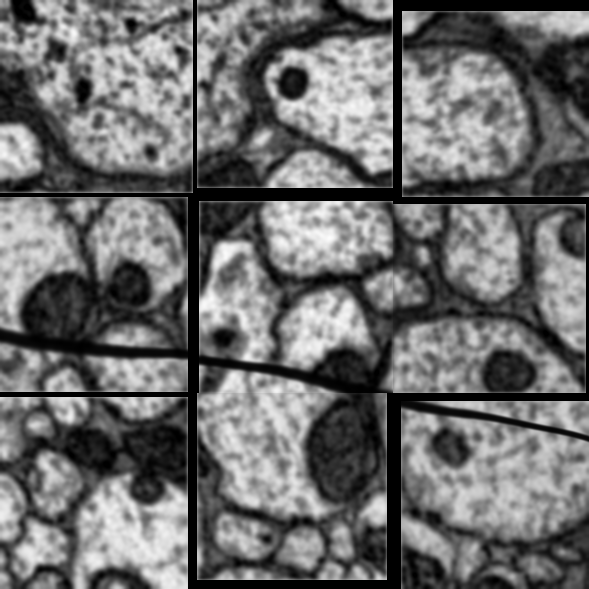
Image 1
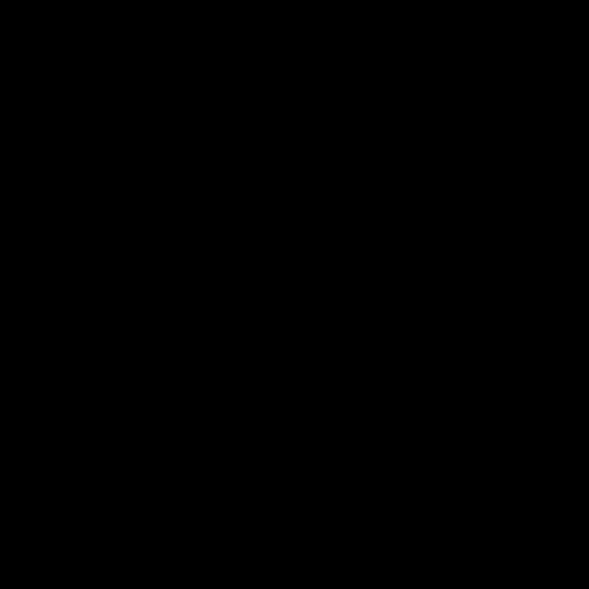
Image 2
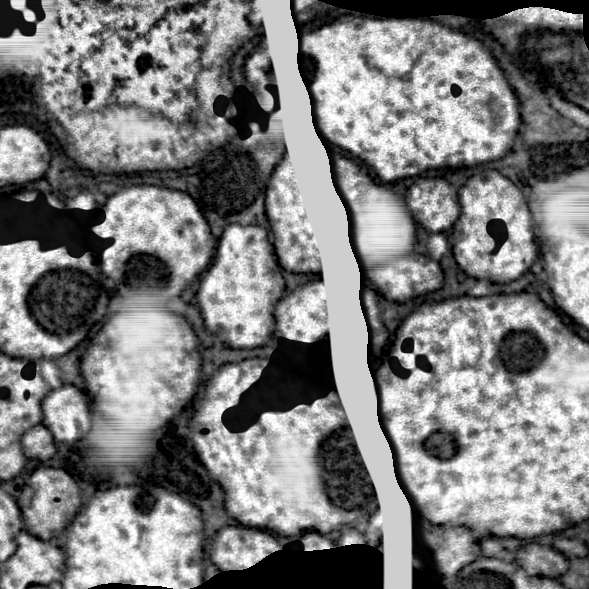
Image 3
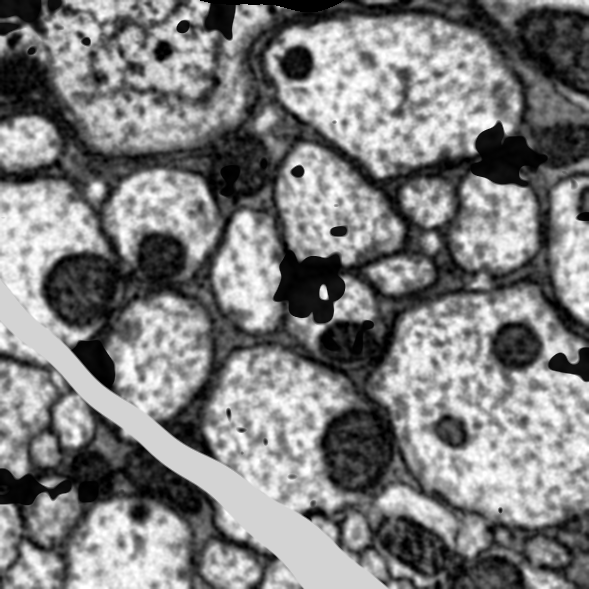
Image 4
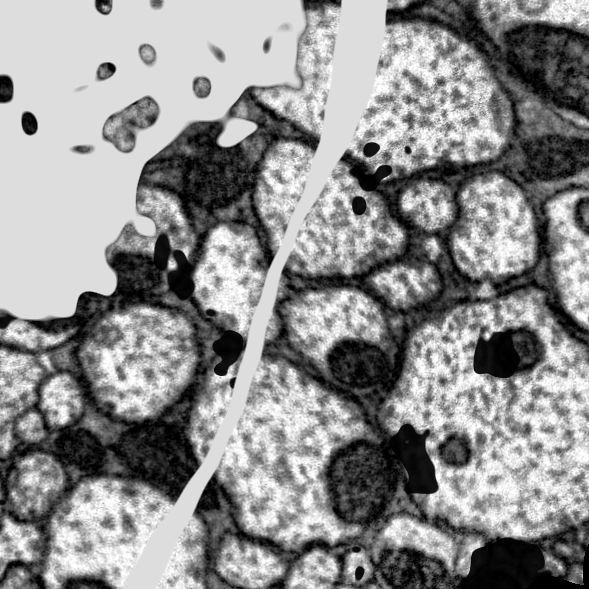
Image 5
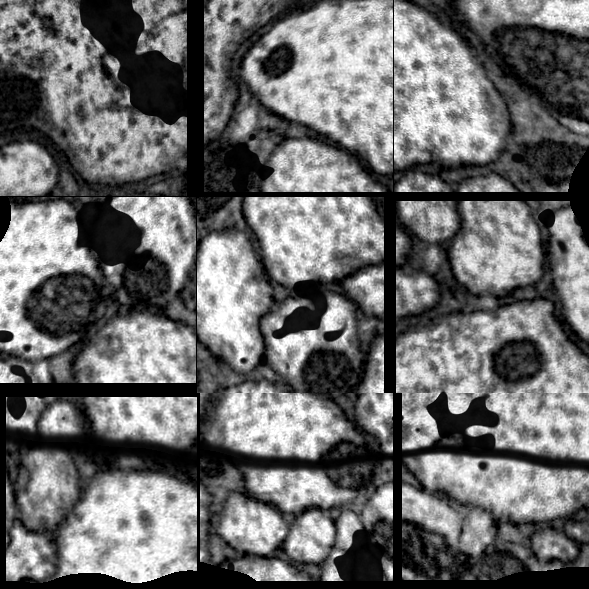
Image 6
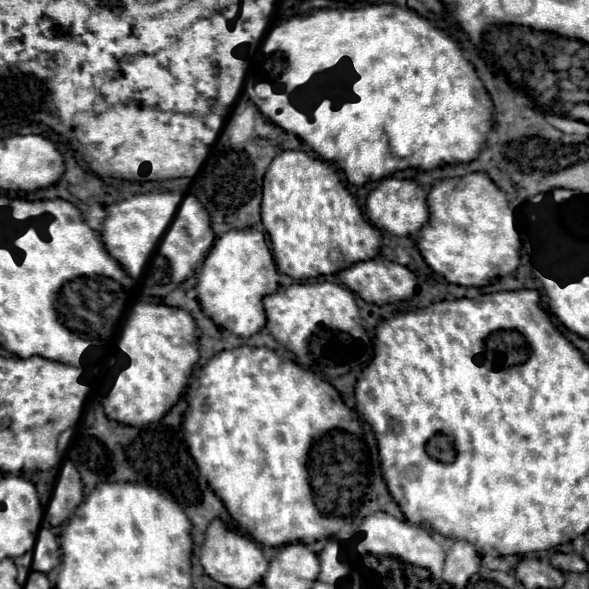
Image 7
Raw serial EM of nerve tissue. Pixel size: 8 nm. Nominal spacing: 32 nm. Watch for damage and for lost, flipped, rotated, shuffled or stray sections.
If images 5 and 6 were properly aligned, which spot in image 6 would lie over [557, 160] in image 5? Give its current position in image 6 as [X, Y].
[559, 167]

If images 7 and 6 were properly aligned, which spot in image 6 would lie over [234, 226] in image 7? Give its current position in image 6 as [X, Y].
[213, 228]

